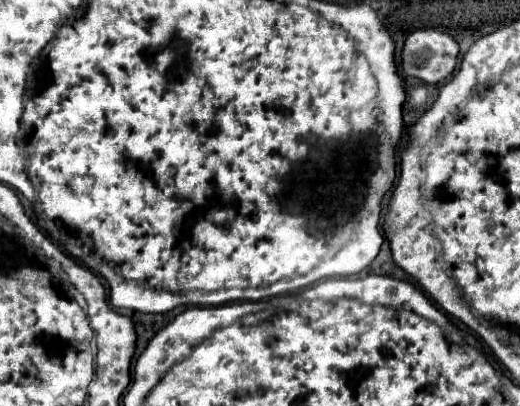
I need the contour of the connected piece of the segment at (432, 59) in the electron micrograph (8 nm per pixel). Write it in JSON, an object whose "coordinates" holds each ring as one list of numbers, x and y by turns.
{"coordinates":[[414,31,402,49,402,71,426,83,440,83,452,75,458,51,458,43,446,33]]}

